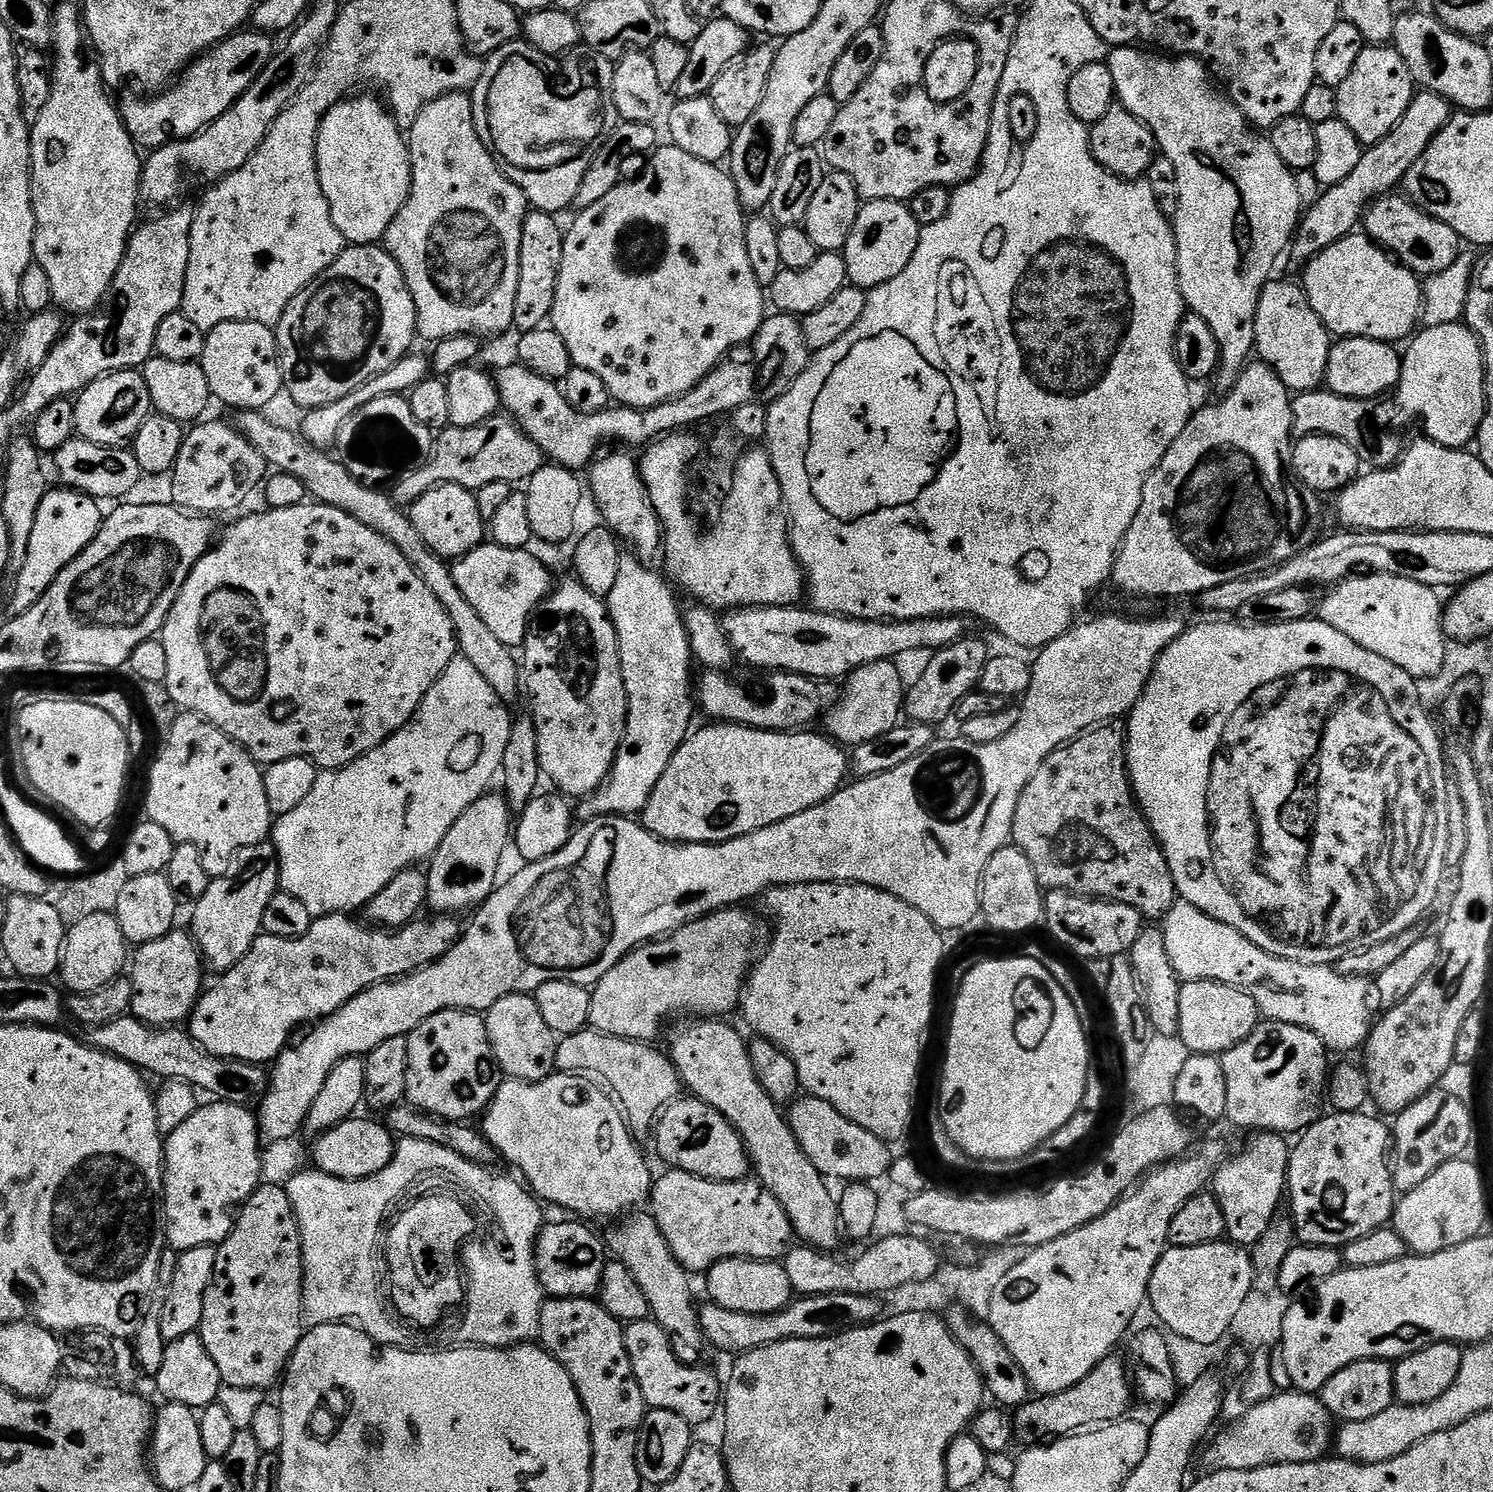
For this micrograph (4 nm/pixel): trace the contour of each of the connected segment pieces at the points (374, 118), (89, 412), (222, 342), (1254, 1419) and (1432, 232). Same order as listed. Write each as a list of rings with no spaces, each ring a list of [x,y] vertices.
[[[372,94],[345,98],[324,115],[316,147],[322,194],[328,199],[334,226],[352,246],[379,245],[412,189],[412,163],[405,133],[375,95],[364,95]]]
[[[136,370],[112,372],[109,376],[98,377],[93,384],[85,386],[84,391],[75,397],[74,403],[76,405],[76,436],[107,448],[127,445],[138,434],[142,422],[146,422],[146,418],[154,412],[150,402],[150,390],[146,390],[144,377]]]
[[[235,320],[234,322],[222,322],[222,326],[214,326],[212,332],[207,333],[204,337],[204,353],[200,355],[199,364],[206,374],[206,382],[210,382],[210,390],[213,397],[218,401],[221,400],[224,404],[229,404],[230,407],[236,408],[235,410],[264,410],[267,409],[267,404],[275,398],[276,395],[281,395],[284,387],[284,375],[280,369],[280,355],[278,354],[278,346],[276,345],[275,331],[266,326],[262,326],[258,322],[246,322],[245,320]]]
[[[1277,1391],[1261,1404],[1251,1405],[1237,1424],[1230,1425],[1216,1441],[1213,1439],[1204,1456],[1205,1469],[1213,1472],[1254,1470],[1271,1464],[1305,1464],[1325,1459],[1332,1444],[1334,1417],[1328,1413],[1319,1395],[1287,1391]]]
[[[1404,194],[1379,197],[1363,217],[1362,228],[1385,252],[1421,278],[1433,276],[1454,266],[1462,251],[1462,241],[1457,232],[1450,230],[1446,222],[1438,222],[1438,218],[1416,207]]]

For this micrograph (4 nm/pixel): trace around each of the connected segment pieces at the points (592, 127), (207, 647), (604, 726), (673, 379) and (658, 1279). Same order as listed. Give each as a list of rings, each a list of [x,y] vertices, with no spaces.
[[[518,39],[483,61],[482,74],[470,89],[478,138],[486,150],[490,150],[502,174],[522,190],[529,205],[538,212],[561,214],[575,205],[578,186],[582,186],[582,178],[586,178],[594,154],[602,150],[618,123],[612,97],[615,63],[599,54],[576,55],[564,59],[547,56],[534,45]]]
[[[315,502],[263,511],[244,516],[237,524],[230,525],[228,533],[225,536],[223,533],[218,543],[196,563],[194,570],[190,570],[190,578],[186,578],[158,637],[166,646],[166,678],[163,683],[181,710],[209,720],[215,728],[243,746],[261,766],[286,762],[286,758],[306,758],[320,770],[345,768],[370,750],[382,746],[382,742],[402,730],[402,726],[415,716],[430,686],[438,682],[442,670],[446,670],[458,655],[456,631],[450,622],[450,614],[442,610],[442,602],[430,594],[414,566],[410,566],[410,562],[406,562],[406,558],[402,558],[399,550],[386,542],[382,534],[370,530],[370,526],[362,526],[358,518],[334,506]]]
[[[575,578],[564,580],[561,584],[559,581],[552,591],[548,593],[548,597],[544,599],[543,604],[540,605],[535,615],[531,617],[528,625],[528,634],[522,645],[523,652],[522,684],[526,689],[526,696],[528,692],[529,698],[532,699],[530,715],[538,734],[538,762],[540,763],[541,773],[547,779],[549,776],[552,779],[553,786],[556,787],[553,789],[559,790],[565,797],[580,796],[579,798],[587,798],[595,794],[606,783],[608,775],[612,772],[612,767],[616,761],[616,755],[626,730],[626,722],[628,721],[628,699],[626,698],[626,682],[622,678],[620,647],[614,630],[614,622],[608,616],[607,603],[601,597],[590,594],[590,590],[586,590],[586,586],[582,586],[580,581]]]
[[[675,146],[657,147],[651,153],[648,165],[644,168],[644,173],[641,174],[637,180],[621,182],[617,184],[614,190],[610,190],[610,194],[606,194],[606,198],[600,199],[599,202],[594,202],[594,206],[583,209],[579,213],[580,217],[573,222],[572,225],[567,225],[564,233],[564,249],[562,250],[562,266],[558,270],[558,286],[554,294],[554,306],[552,307],[552,315],[550,317],[550,327],[554,329],[562,338],[562,342],[566,342],[566,350],[570,350],[570,358],[573,365],[582,370],[591,370],[592,373],[598,374],[598,378],[602,378],[602,382],[606,382],[606,390],[609,397],[617,405],[626,408],[653,408],[667,400],[678,398],[682,394],[686,394],[688,390],[694,390],[694,386],[698,386],[698,382],[702,382],[706,378],[706,374],[710,374],[710,370],[714,370],[717,364],[732,351],[733,348],[741,347],[756,337],[756,332],[764,325],[764,317],[766,315],[766,288],[765,285],[758,282],[758,278],[754,278],[754,270],[750,267],[750,258],[746,254],[746,234],[744,233],[744,226],[746,223],[746,210],[740,205],[738,198],[738,190],[732,181],[732,173],[721,167],[720,164],[711,164],[710,162],[702,162],[702,158],[694,158],[694,154],[686,154],[686,150],[677,148]]]
[[[640,1210],[635,1214],[625,1215],[612,1227],[616,1226],[617,1228],[610,1229],[608,1236],[606,1235],[607,1251],[620,1260],[622,1266],[626,1266],[626,1270],[634,1274],[638,1286],[642,1286],[651,1319],[663,1326],[664,1331],[675,1341],[679,1360],[683,1364],[695,1365],[699,1361],[696,1359],[699,1358],[700,1351],[706,1348],[706,1341],[700,1329],[697,1305],[692,1305],[692,1284],[688,1281],[691,1280],[690,1273],[682,1267],[678,1258],[674,1258],[651,1211]]]

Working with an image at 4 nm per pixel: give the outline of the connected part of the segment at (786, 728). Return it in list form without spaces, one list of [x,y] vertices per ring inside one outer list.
[[[724,672],[703,673],[704,677],[698,680],[698,704],[706,715],[712,716],[713,721],[727,722],[730,724],[744,724],[748,728],[765,728],[767,732],[790,732],[793,730],[804,730],[821,719],[827,713],[828,709],[836,703],[838,699],[838,688],[835,683],[815,680],[809,676],[802,674],[794,674],[793,672],[774,672],[767,678],[768,680],[768,696],[764,696],[759,700],[756,696],[751,696],[742,685],[736,680],[731,680],[728,674]]]

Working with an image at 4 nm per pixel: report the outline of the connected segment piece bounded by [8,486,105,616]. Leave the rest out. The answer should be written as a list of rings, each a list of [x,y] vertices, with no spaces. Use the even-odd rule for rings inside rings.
[[[67,486],[49,487],[48,493],[42,498],[42,506],[38,506],[38,514],[34,517],[34,530],[30,530],[30,546],[26,546],[26,562],[22,562],[22,570],[14,574],[16,580],[12,584],[12,597],[8,600],[9,613],[21,616],[30,610],[50,590],[54,578],[94,542],[105,513],[100,512],[101,501],[95,496],[87,496],[77,488]]]

